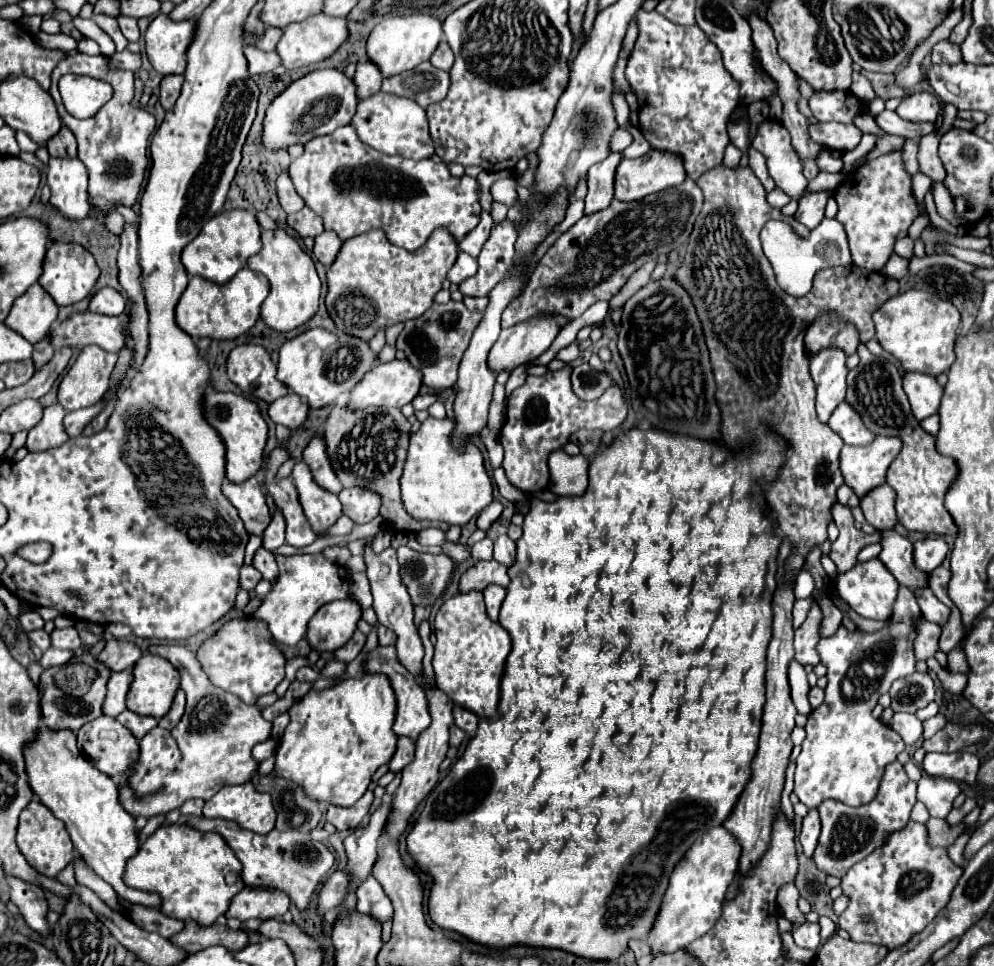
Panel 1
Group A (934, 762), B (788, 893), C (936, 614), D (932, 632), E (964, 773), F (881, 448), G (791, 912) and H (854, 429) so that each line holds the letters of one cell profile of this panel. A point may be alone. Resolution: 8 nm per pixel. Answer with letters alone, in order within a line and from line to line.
A E
B G
C
D
F
H

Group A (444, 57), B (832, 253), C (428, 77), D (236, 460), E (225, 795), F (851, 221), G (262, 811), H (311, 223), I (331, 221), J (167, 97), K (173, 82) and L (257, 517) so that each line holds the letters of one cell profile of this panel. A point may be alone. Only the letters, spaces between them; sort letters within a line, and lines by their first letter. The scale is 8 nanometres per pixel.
A
B
C
D
E G
F
H
I
J K
L

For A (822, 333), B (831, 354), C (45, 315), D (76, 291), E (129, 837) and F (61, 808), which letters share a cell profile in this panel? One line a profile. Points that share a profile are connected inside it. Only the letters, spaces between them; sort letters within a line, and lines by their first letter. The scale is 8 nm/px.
A
B
C
D
E F

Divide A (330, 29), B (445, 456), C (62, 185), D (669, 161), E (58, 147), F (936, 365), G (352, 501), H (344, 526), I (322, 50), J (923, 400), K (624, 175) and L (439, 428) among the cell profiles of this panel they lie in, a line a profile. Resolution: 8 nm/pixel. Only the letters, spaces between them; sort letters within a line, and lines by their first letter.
A I
B L
C
D K
E
F
G
H
J

